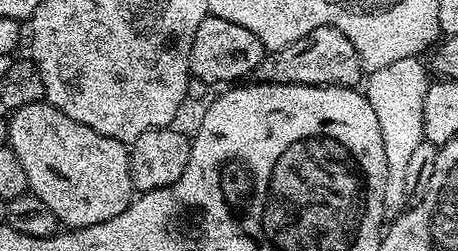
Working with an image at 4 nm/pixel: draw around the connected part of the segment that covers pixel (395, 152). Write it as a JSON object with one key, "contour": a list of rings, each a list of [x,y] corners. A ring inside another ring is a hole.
{"contour":[[[414,57],[395,61],[392,67],[384,67],[372,72],[363,87],[363,94],[379,117],[379,129],[383,133],[383,153],[387,153],[387,177],[385,178],[385,219],[392,221],[406,210],[407,196],[403,176],[407,161],[415,148],[423,142],[423,97],[427,86],[425,71],[421,68],[420,58]]]}

